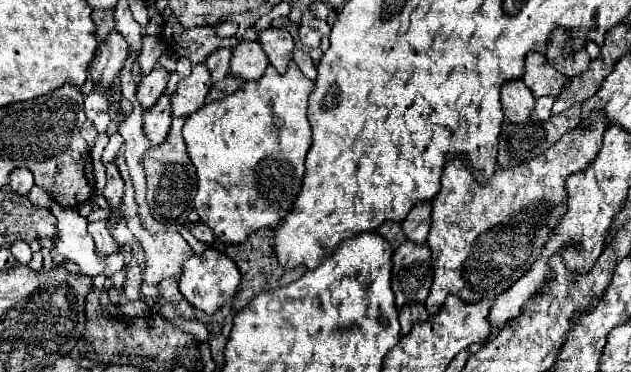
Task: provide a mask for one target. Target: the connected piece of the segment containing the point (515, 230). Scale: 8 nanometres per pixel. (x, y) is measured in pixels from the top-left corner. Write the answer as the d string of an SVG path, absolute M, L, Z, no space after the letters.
M597 110L595 114L591 114L589 130L583 130L583 128L571 130L555 146L551 146L543 156L527 164L515 166L511 170L495 172L487 186L479 186L459 158L445 164L445 170L441 176L441 192L431 202L433 212L431 212L431 230L427 238L427 246L431 250L431 260L433 260L433 284L425 300L425 308L429 316L439 312L447 294L455 294L461 300L473 304L475 300L481 300L481 298L499 296L523 276L525 268L539 258L551 230L557 226L559 218L567 210L567 192L565 192L567 176L587 168L587 164L595 160L601 148L603 132L605 132L605 116L601 110Z

